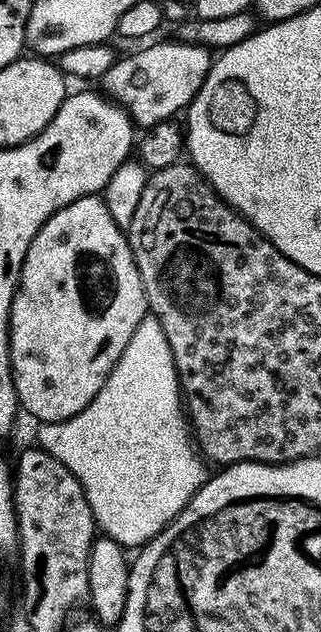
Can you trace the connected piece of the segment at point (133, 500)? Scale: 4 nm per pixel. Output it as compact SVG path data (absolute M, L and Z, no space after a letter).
M145 315L142 323L138 323L134 335L130 335L130 343L126 343L126 351L122 351L102 391L94 395L92 402L70 419L46 421L39 428L36 433L39 448L54 455L54 459L82 483L97 530L125 547L143 547L153 541L183 511L186 503L190 503L206 480L206 461L198 452L190 432L174 355L170 343L166 343L166 331L162 331L162 323L151 315Z

